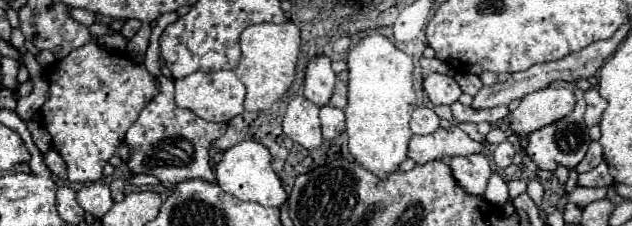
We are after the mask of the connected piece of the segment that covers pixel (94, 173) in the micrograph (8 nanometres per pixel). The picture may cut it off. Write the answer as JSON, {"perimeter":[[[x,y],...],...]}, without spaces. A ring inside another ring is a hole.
{"perimeter":[[[89,42],[79,50],[73,50],[67,58],[59,60],[49,72],[49,100],[41,106],[41,122],[53,138],[53,148],[63,156],[67,164],[69,182],[95,182],[103,176],[105,162],[119,154],[127,162],[129,152],[123,142],[125,132],[131,128],[139,112],[157,96],[157,82],[145,70],[143,64],[129,62],[123,54],[109,54],[97,44]]]}

